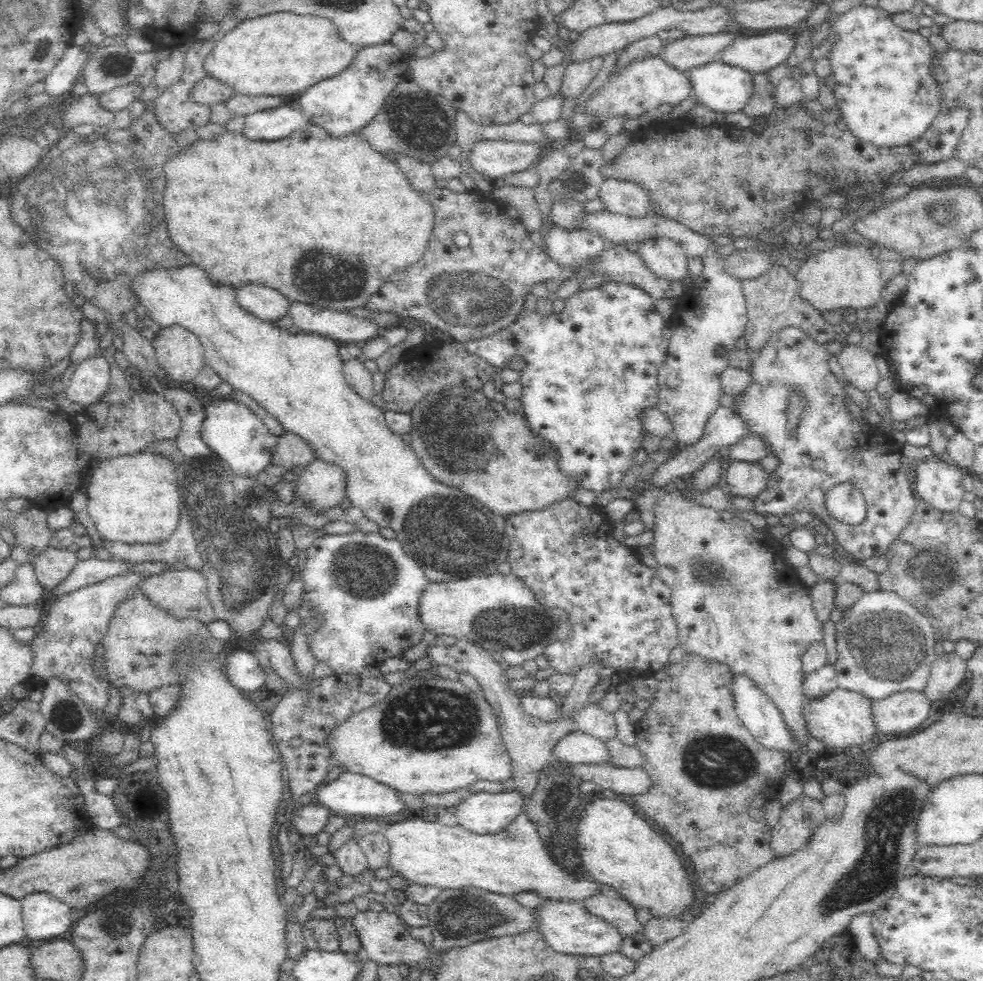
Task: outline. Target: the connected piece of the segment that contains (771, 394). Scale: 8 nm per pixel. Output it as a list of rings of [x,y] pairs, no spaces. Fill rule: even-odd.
[[[781,328],[761,348],[756,357],[751,358],[748,366],[750,384],[741,398],[730,410],[744,421],[747,434],[758,436],[768,447],[768,455],[778,458],[778,468],[768,474],[766,488],[752,499],[754,508],[760,515],[793,515],[800,511],[808,511],[825,522],[835,535],[838,544],[844,547],[856,560],[864,560],[871,556],[884,557],[889,546],[898,538],[901,530],[908,524],[917,499],[910,488],[910,480],[900,458],[903,454],[900,446],[890,434],[876,431],[873,425],[860,424],[850,417],[846,408],[846,395],[841,381],[830,371],[828,365],[830,348],[814,339],[799,328]],[[850,483],[865,498],[867,517],[857,525],[841,523],[826,508],[826,493],[836,484]]]

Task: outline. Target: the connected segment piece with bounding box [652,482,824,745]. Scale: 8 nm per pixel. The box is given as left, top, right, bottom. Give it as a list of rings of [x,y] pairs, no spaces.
[[[676,482],[667,486],[660,487],[660,494],[654,502],[654,524],[652,524],[654,556],[657,560],[656,569],[659,578],[670,587],[672,591],[672,615],[674,616],[677,633],[678,633],[678,649],[682,654],[694,654],[706,660],[714,660],[726,666],[735,675],[746,675],[756,688],[760,689],[764,695],[782,710],[784,721],[788,725],[790,731],[794,731],[797,740],[801,744],[806,745],[807,740],[811,737],[806,729],[806,722],[802,715],[802,698],[804,696],[802,683],[805,677],[803,673],[803,655],[807,652],[808,646],[815,641],[824,640],[823,624],[821,624],[814,615],[812,602],[809,596],[810,588],[799,584],[796,569],[792,565],[788,565],[783,560],[783,553],[787,548],[787,543],[778,542],[772,538],[765,530],[756,529],[752,523],[745,521],[742,517],[729,512],[728,510],[716,510],[715,508],[706,508],[696,500],[692,499],[692,493],[687,492],[686,488]]]

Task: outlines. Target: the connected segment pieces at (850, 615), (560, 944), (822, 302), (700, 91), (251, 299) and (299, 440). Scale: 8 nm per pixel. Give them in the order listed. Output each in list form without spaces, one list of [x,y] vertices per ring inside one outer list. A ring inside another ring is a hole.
[[[892,592],[865,593],[842,612],[835,631],[837,686],[880,700],[895,692],[923,691],[939,647],[931,623]]]
[[[542,900],[537,906],[537,931],[544,935],[548,946],[565,955],[601,957],[619,952],[623,945],[623,936],[618,929],[602,917],[588,912],[582,904],[568,901]]]
[[[862,245],[839,246],[818,252],[808,258],[794,272],[798,283],[796,293],[820,312],[868,309],[880,298],[883,280],[879,271],[877,258],[869,248]]]
[[[712,61],[702,66],[692,67],[686,71],[692,87],[692,96],[696,104],[700,104],[713,112],[722,112],[723,114],[742,112],[750,99],[752,92],[752,73],[732,66],[725,62]]]
[[[248,283],[235,289],[238,304],[260,320],[275,322],[282,316],[289,316],[292,300],[288,300],[281,292],[274,288],[258,286]]]
[[[283,432],[273,452],[273,464],[285,466],[287,470],[305,467],[317,458],[315,448],[302,436],[293,432]]]

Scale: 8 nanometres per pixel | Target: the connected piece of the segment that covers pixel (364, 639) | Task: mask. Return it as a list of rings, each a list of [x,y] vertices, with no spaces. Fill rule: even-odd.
[[[356,530],[352,533],[345,534],[330,534],[317,538],[314,544],[307,548],[308,556],[305,563],[304,574],[304,594],[302,594],[303,601],[314,602],[314,607],[322,611],[324,615],[324,624],[322,628],[318,629],[312,636],[312,651],[314,651],[314,657],[316,661],[324,661],[332,667],[334,673],[339,674],[359,674],[366,666],[379,666],[383,661],[388,658],[401,657],[402,652],[422,642],[424,638],[424,632],[427,631],[426,625],[422,622],[420,617],[420,600],[422,600],[422,594],[424,594],[426,588],[430,586],[431,581],[426,577],[425,572],[421,569],[421,566],[415,559],[408,556],[405,553],[405,549],[402,548],[401,542],[398,539],[386,539],[383,538],[380,533],[364,533]]]

